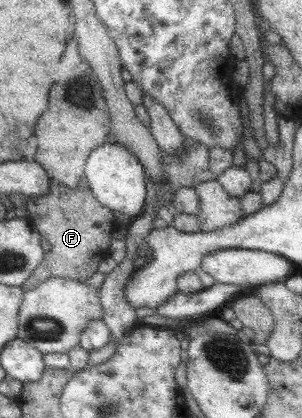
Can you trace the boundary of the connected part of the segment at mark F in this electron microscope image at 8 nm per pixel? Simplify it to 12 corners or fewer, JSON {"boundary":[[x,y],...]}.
{"boundary":[[84,177],[50,180],[25,197],[28,221],[50,244],[22,285],[85,280],[117,226]]}

